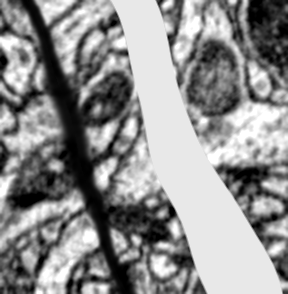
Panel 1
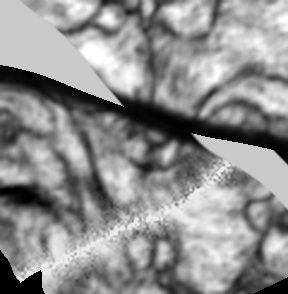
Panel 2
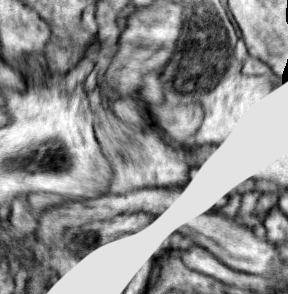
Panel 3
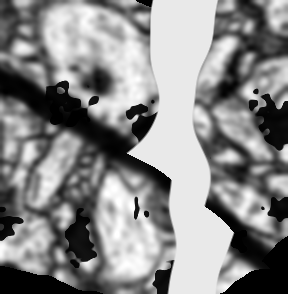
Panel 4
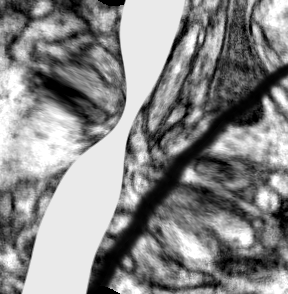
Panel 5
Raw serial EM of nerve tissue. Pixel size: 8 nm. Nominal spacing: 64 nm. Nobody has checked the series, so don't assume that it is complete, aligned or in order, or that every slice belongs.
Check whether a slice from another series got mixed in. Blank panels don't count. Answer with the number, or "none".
none

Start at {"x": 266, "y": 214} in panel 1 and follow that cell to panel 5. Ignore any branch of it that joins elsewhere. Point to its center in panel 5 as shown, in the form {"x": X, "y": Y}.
{"x": 268, "y": 199}

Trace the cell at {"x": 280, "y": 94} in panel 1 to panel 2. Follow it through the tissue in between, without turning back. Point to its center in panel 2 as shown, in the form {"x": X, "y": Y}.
{"x": 258, "y": 213}

